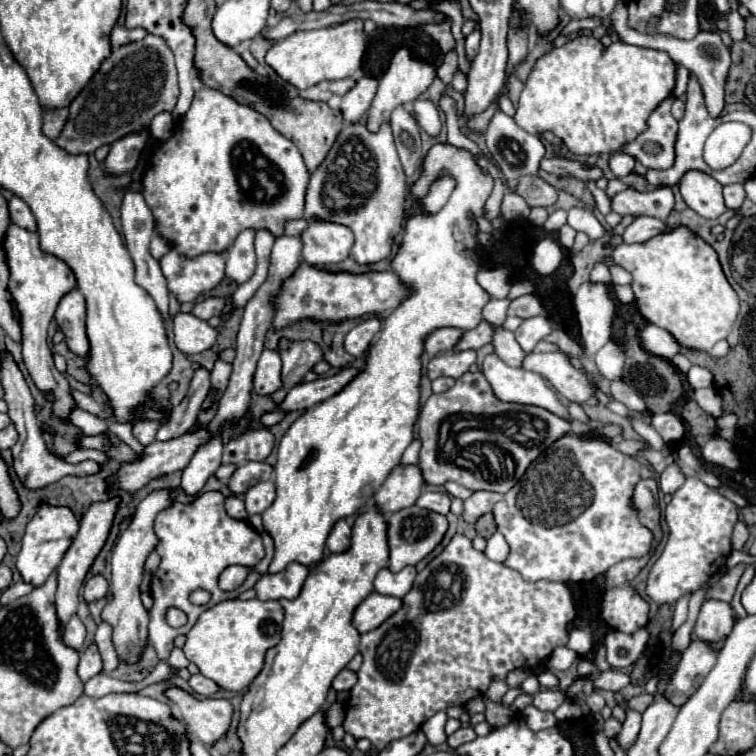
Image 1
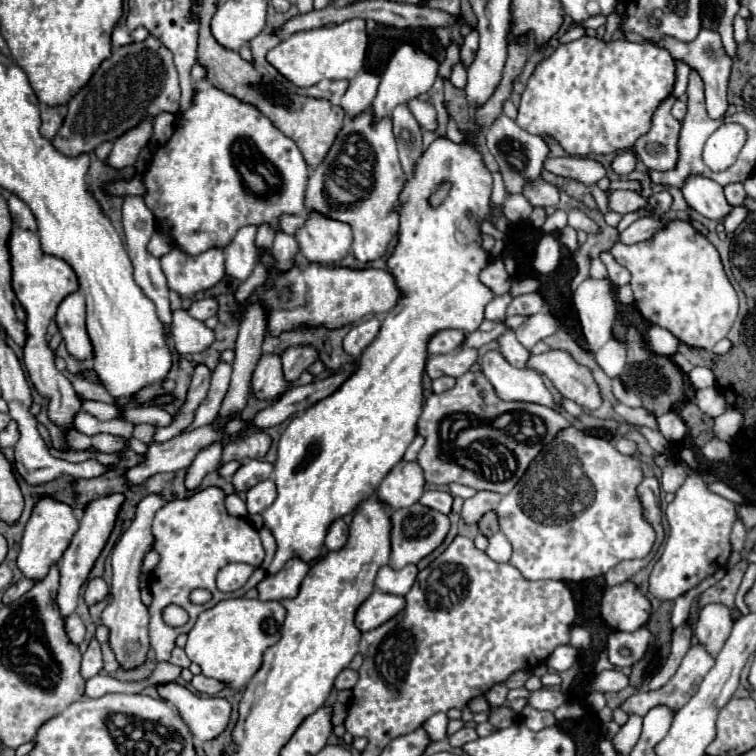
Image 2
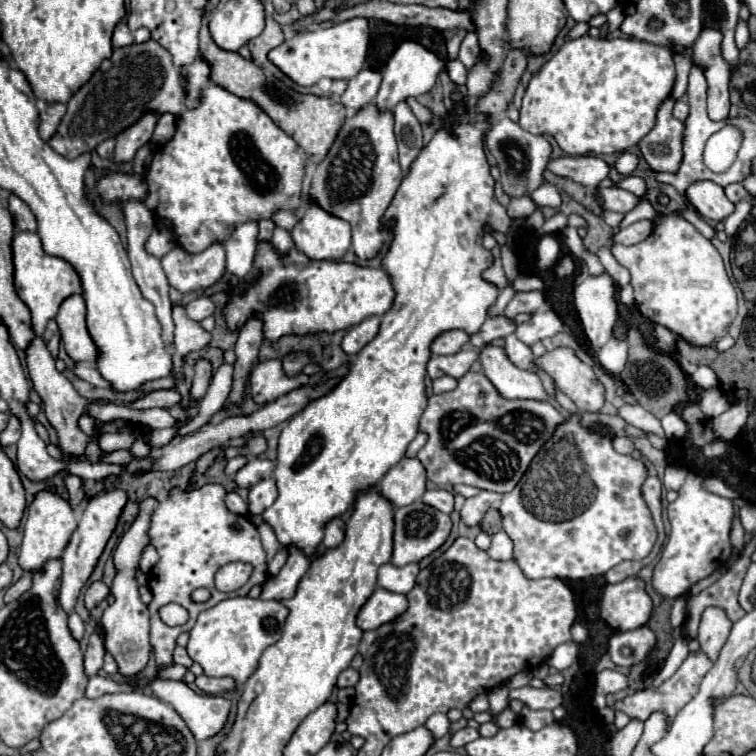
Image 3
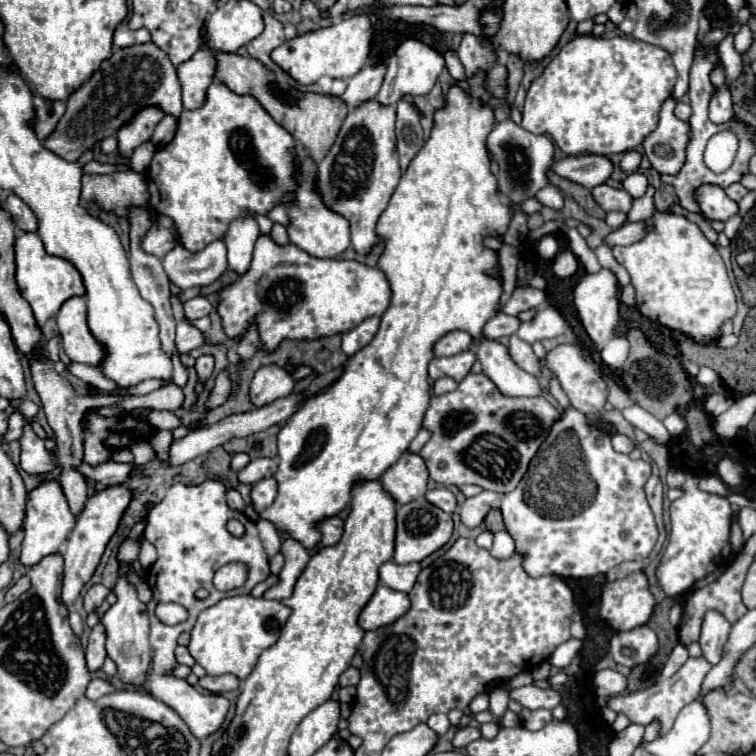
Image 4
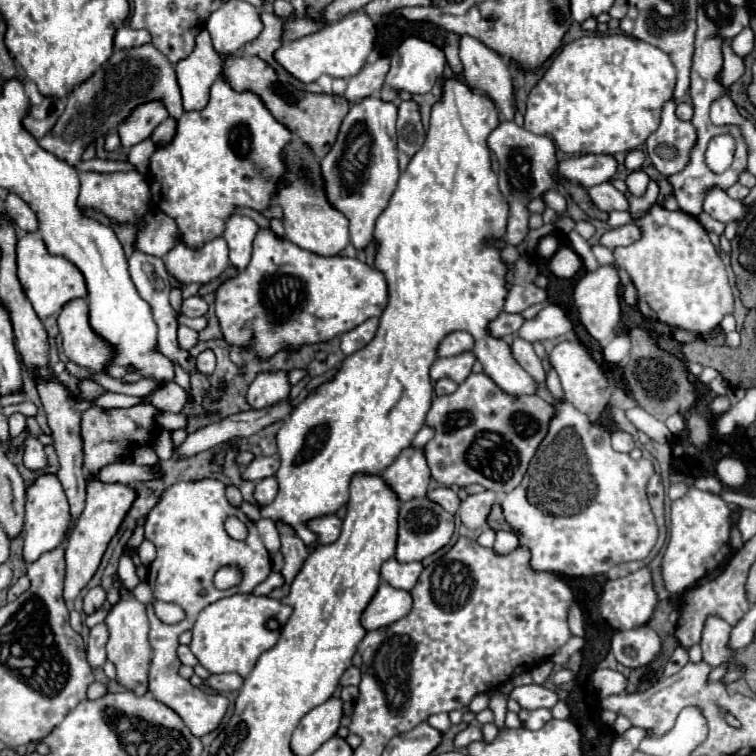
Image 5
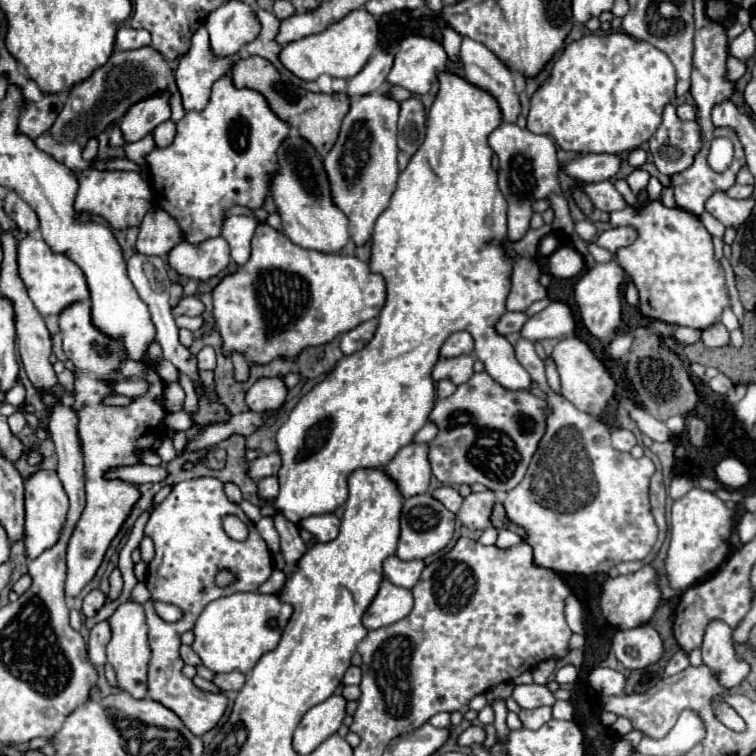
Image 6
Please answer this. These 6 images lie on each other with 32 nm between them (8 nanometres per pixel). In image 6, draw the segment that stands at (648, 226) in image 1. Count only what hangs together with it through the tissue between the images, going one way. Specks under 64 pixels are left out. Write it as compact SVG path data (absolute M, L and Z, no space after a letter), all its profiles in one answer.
M624 226L624 228L610 228L610 230L606 230L606 232L602 232L600 236L598 236L598 246L602 246L602 248L606 248L606 250L610 250L612 254L618 250L618 248L622 248L622 246L630 246L634 240L636 240L636 236L638 236L638 232L636 232L636 228L632 228L632 226Z

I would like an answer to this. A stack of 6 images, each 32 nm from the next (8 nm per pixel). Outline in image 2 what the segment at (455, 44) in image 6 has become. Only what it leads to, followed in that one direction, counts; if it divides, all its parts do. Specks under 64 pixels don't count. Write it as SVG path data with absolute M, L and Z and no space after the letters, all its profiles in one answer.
M460 62L454 66L450 82L454 84L454 88L464 88L466 86L466 68Z

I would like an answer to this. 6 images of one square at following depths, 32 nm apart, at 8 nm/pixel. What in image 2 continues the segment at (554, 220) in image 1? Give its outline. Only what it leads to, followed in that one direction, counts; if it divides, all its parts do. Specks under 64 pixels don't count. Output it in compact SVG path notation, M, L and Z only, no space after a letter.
M556 210L552 216L548 216L548 220L544 222L542 230L544 230L546 234L556 234L556 232L560 232L564 226L566 226L566 212L564 212L564 210Z

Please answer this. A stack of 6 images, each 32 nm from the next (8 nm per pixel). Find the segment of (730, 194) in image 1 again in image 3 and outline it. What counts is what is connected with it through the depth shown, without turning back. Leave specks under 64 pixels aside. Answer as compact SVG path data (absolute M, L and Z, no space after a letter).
M728 184L728 186L724 188L724 192L726 192L726 198L728 198L730 202L734 202L734 204L738 204L738 202L748 194L742 184Z

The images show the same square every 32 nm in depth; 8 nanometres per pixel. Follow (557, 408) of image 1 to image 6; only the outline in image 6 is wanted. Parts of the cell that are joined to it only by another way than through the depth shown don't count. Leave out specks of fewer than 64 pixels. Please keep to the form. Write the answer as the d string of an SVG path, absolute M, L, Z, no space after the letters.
M440 72L438 74L438 82L440 82L440 92L430 108L430 116L428 116L428 130L426 130L426 138L422 142L422 146L418 148L418 152L410 158L408 162L408 168L404 172L400 172L400 178L398 178L398 188L396 192L392 194L390 198L390 206L378 216L376 220L376 226L374 226L374 234L372 234L372 262L370 262L370 268L372 272L378 272L384 276L386 280L386 292L388 292L388 298L386 298L386 304L378 316L378 330L374 334L374 338L358 352L350 354L350 356L344 356L336 368L332 370L332 374L316 384L298 404L296 408L288 414L288 420L280 426L278 430L278 436L276 436L276 442L278 442L278 454L282 458L282 468L278 472L278 482L280 482L280 494L276 496L276 500L269 506L264 506L260 509L262 516L276 516L276 514L282 514L286 520L290 520L294 526L298 526L298 532L300 532L300 538L304 538L304 542L310 542L312 540L312 534L308 530L302 530L300 528L300 520L308 518L308 516L318 516L318 514L328 514L328 512L334 512L338 506L342 506L348 498L348 476L358 470L358 468L386 468L388 462L398 454L400 448L404 448L406 444L412 442L412 438L416 436L416 432L426 424L426 416L430 414L430 408L434 406L434 396L436 396L436 390L434 388L418 388L418 384L434 384L432 382L432 376L430 376L430 368L434 366L434 360L438 360L438 348L442 346L442 340L446 340L446 336L458 332L458 330L466 330L472 334L474 342L476 342L476 348L474 352L482 356L482 364L484 364L484 370L500 384L504 386L506 390L514 390L514 392L530 392L530 386L532 386L532 378L530 374L518 364L516 356L514 356L514 346L504 338L504 336L498 336L494 332L494 324L500 320L500 316L506 312L506 298L508 298L508 292L510 292L510 276L512 276L512 266L514 266L514 260L506 258L506 250L502 248L502 240L506 238L506 212L508 212L508 206L506 206L506 200L502 196L502 192L498 190L498 178L496 178L496 172L492 170L490 166L490 160L492 160L492 150L488 146L488 134L498 128L498 124L502 124L502 114L498 112L498 104L494 104L494 98L488 94L488 92L482 92L480 88L474 88L470 82L458 78L456 74L448 74L448 72Z

